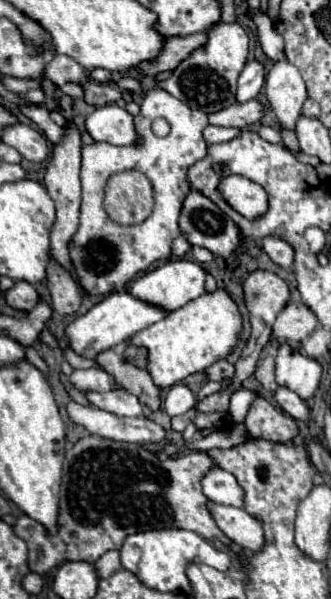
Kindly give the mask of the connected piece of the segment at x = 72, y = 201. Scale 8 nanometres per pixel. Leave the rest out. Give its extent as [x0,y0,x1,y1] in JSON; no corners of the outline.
[45,124,81,284]

